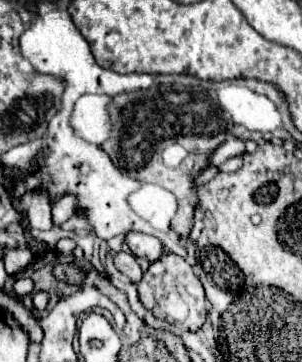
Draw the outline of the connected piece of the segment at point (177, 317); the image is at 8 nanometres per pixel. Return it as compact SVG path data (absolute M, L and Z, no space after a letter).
M165 253L159 261L151 263L151 267L147 269L147 273L143 275L139 283L139 297L143 305L149 307L159 319L175 323L183 329L197 331L199 327L203 327L207 319L207 299L205 299L201 281L193 273L191 265L183 257L173 255L173 253Z

